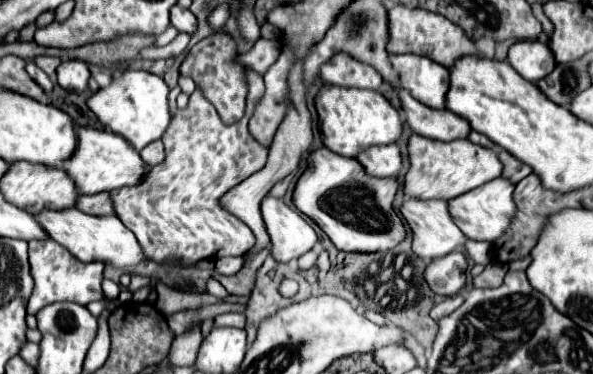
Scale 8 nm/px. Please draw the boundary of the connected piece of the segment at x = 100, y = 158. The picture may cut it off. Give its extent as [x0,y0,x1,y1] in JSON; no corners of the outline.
[63,127,151,195]

